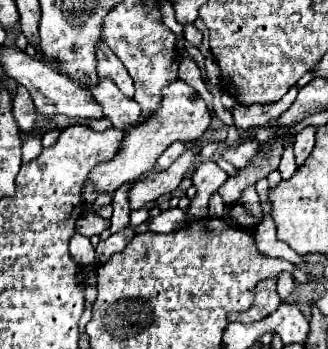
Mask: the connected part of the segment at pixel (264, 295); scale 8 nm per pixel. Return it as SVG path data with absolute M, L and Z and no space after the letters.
M268 279L268 281L260 281L260 285L256 285L256 299L252 309L244 311L242 315L232 313L228 319L230 321L240 321L240 323L254 323L254 321L262 321L264 317L268 317L274 309L278 309L280 305L280 297L276 293L276 279Z

